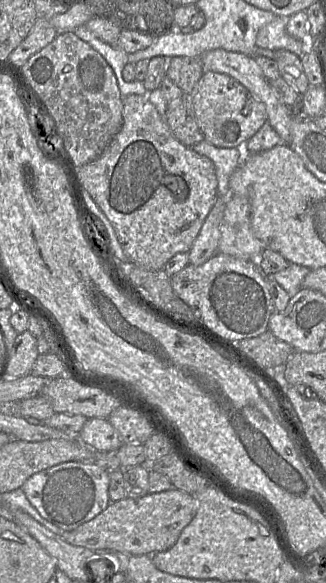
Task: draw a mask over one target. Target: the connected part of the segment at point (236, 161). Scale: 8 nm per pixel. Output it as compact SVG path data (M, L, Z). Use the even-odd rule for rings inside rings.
M206 140L193 145L191 148L196 153L209 158L214 166L216 179L218 181L218 197L229 196L229 179L231 174L243 160L243 149L218 148Z

